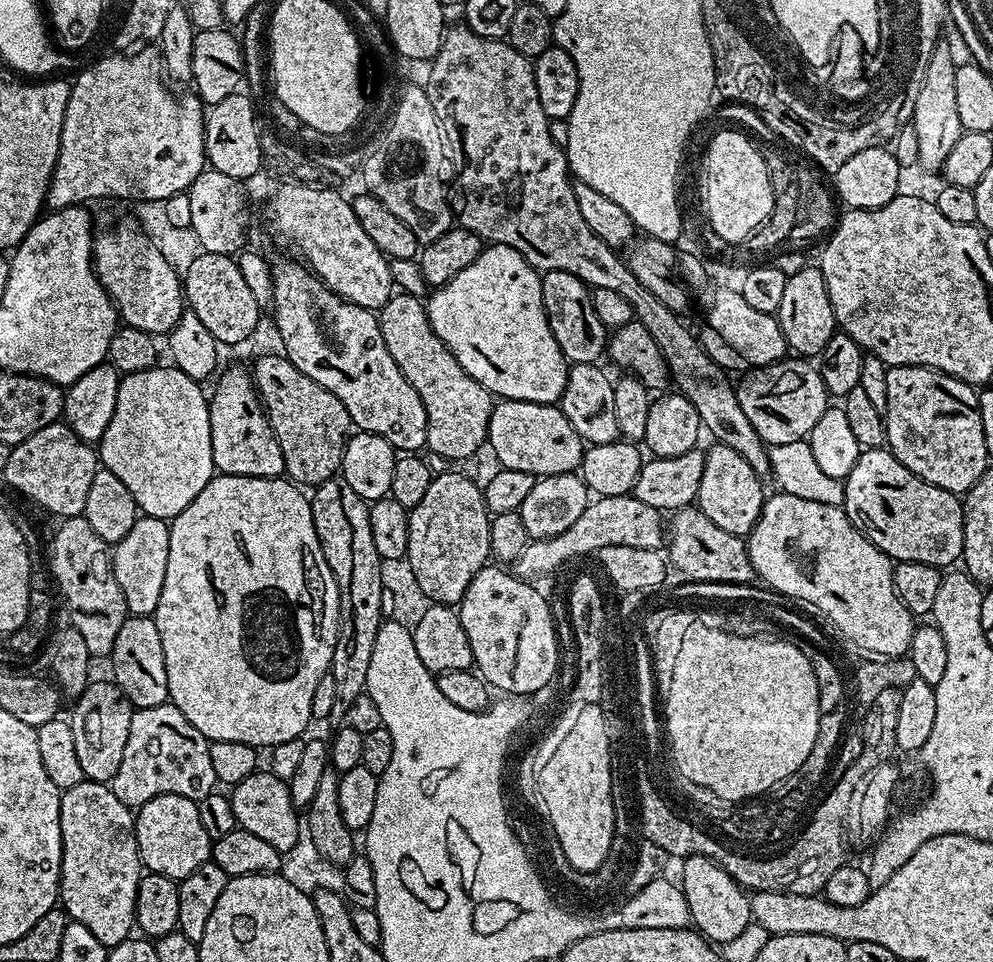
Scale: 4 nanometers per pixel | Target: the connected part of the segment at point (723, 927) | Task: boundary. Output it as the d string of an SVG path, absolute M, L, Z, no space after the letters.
M689 856L683 864L682 889L695 930L713 945L729 944L734 938L738 938L738 934L742 934L742 930L746 930L748 924L753 923L751 899L736 879L726 874L726 870L722 870L710 858Z

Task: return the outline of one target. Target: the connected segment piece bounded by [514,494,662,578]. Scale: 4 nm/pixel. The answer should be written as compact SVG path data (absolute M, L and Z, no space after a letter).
M631 494L593 499L571 524L570 530L562 530L562 534L545 540L529 539L526 550L522 550L516 560L515 571L524 578L544 576L547 572L558 571L571 556L598 554L602 546L642 546L642 550L657 550L662 544L660 519L662 513L659 508L646 506L646 502L638 502L638 498Z

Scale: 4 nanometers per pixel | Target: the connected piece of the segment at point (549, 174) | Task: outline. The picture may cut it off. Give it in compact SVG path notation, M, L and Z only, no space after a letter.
M460 22L457 28L449 27L444 34L444 41L435 58L430 62L432 68L428 72L426 91L430 98L430 106L434 106L434 114L440 120L441 129L450 145L451 155L460 163L460 196L464 205L458 208L459 227L470 230L480 237L481 241L494 244L505 244L522 254L526 262L530 262L537 270L566 270L574 274L589 289L615 290L622 294L626 302L630 302L632 315L658 342L662 350L662 358L666 358L668 375L671 383L676 384L675 391L694 405L698 410L703 431L708 432L717 444L730 446L730 450L738 450L746 462L762 478L772 471L768 457L769 445L750 426L750 418L742 414L742 406L736 397L734 384L728 381L729 373L720 368L706 354L701 346L697 333L691 332L683 324L681 317L666 302L654 298L638 278L629 270L627 263L618 257L617 249L608 245L602 237L594 234L586 219L582 218L575 198L573 177L568 166L568 154L563 147L556 145L552 137L548 115L542 110L542 102L538 102L538 85L534 82L533 61L529 57L518 54L507 39L491 40L482 34L474 34L468 25Z

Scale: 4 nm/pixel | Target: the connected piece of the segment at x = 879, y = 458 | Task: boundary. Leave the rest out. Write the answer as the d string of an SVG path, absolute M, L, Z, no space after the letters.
M887 447L863 449L858 462L854 462L854 470L850 470L842 483L842 507L850 522L893 561L945 566L963 557L964 506L961 497L906 470Z

